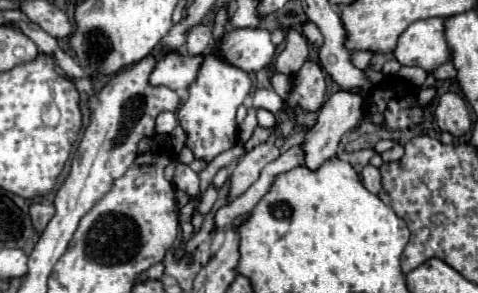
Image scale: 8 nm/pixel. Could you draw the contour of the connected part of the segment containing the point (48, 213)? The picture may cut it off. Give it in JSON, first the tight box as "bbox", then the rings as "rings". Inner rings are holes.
{"bbox":[30,203,54,231],"rings":[[[32,203],[30,205],[30,219],[32,219],[32,225],[36,231],[42,231],[48,221],[54,217],[54,207],[48,203]]]}

